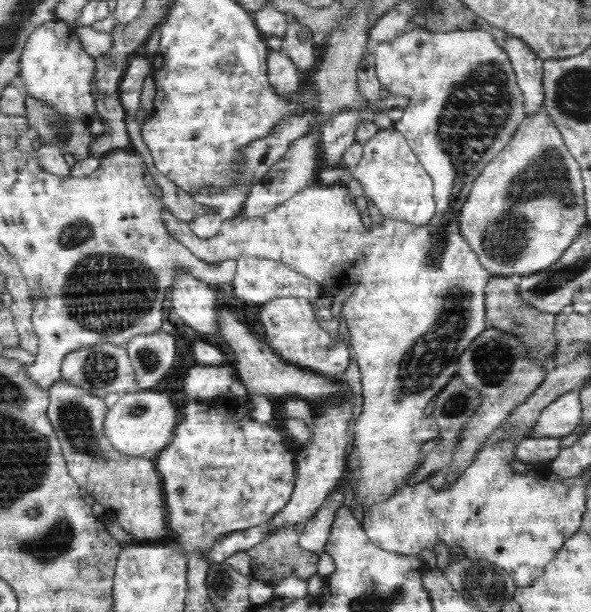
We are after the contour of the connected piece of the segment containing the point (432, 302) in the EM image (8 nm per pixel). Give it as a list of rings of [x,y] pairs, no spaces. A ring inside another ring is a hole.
[[[414,27],[410,31],[406,31],[402,37],[396,37],[394,41],[390,42],[384,42],[384,43],[379,43],[379,44],[374,44],[372,45],[372,53],[371,57],[375,60],[375,70],[378,76],[378,79],[380,80],[380,83],[384,85],[384,89],[387,89],[389,94],[391,95],[404,95],[405,97],[408,97],[409,100],[409,105],[408,108],[404,109],[404,113],[402,115],[402,119],[400,119],[399,122],[396,123],[395,128],[405,136],[407,139],[407,143],[411,147],[411,150],[415,153],[415,156],[420,160],[420,163],[422,166],[425,167],[425,170],[432,175],[432,179],[434,179],[434,197],[436,197],[436,211],[435,211],[435,216],[432,217],[432,219],[426,224],[426,225],[419,225],[416,226],[416,224],[412,224],[410,222],[406,222],[404,220],[394,220],[394,218],[384,218],[382,223],[372,223],[371,227],[365,228],[364,223],[362,223],[362,215],[360,211],[358,210],[358,207],[356,206],[356,202],[354,202],[354,197],[350,196],[350,191],[344,184],[332,184],[332,185],[323,185],[322,183],[314,183],[312,185],[308,185],[308,187],[304,187],[304,189],[301,189],[294,197],[290,197],[288,201],[285,201],[282,203],[282,205],[278,205],[276,209],[273,209],[272,211],[269,211],[268,213],[265,213],[264,215],[261,216],[254,216],[254,217],[249,217],[249,218],[244,218],[242,216],[236,216],[233,217],[232,219],[226,220],[222,222],[220,231],[214,236],[211,237],[210,239],[200,239],[198,236],[194,235],[194,232],[189,227],[188,223],[184,223],[183,221],[180,221],[179,219],[176,219],[165,207],[163,207],[163,203],[161,203],[161,191],[158,185],[155,184],[155,181],[153,180],[153,177],[151,176],[151,173],[149,171],[146,171],[146,183],[148,183],[148,186],[150,186],[150,189],[152,189],[152,192],[154,192],[154,196],[160,200],[160,205],[162,209],[162,219],[164,220],[164,223],[166,224],[168,233],[173,236],[174,239],[177,239],[184,247],[187,247],[196,257],[199,257],[202,261],[208,262],[209,264],[212,263],[222,263],[222,261],[226,261],[228,259],[232,260],[237,260],[238,257],[257,257],[258,259],[270,259],[274,261],[280,261],[281,263],[286,264],[290,269],[294,269],[294,271],[298,271],[298,273],[302,273],[302,275],[305,275],[306,277],[309,277],[312,281],[318,281],[320,283],[322,289],[321,293],[324,296],[331,296],[332,299],[334,299],[340,291],[342,291],[342,287],[348,287],[348,285],[352,285],[354,287],[354,293],[346,299],[344,302],[344,307],[342,307],[342,315],[344,315],[344,319],[346,319],[346,325],[348,325],[348,331],[350,331],[350,341],[351,341],[351,346],[353,347],[356,357],[358,358],[358,364],[360,367],[360,372],[362,375],[362,387],[363,387],[363,405],[362,405],[362,411],[358,415],[358,417],[355,419],[355,424],[354,424],[354,451],[352,453],[349,453],[347,455],[347,468],[345,469],[343,479],[342,479],[342,484],[343,487],[346,489],[346,493],[351,494],[355,493],[356,496],[356,503],[360,503],[362,505],[363,509],[366,510],[370,505],[374,505],[374,503],[378,503],[378,501],[386,501],[386,499],[390,499],[398,489],[404,487],[404,483],[406,483],[406,479],[418,469],[418,465],[422,463],[423,457],[426,454],[421,454],[420,449],[422,449],[422,445],[428,441],[435,440],[439,437],[439,429],[438,429],[438,422],[434,420],[432,417],[432,414],[426,415],[426,407],[428,407],[428,403],[432,401],[432,397],[434,395],[439,395],[440,391],[448,385],[448,381],[450,379],[454,379],[454,375],[458,373],[456,371],[456,365],[458,365],[458,357],[460,357],[460,353],[464,353],[464,349],[480,335],[480,333],[484,332],[484,329],[488,327],[488,323],[484,323],[484,321],[487,321],[487,315],[484,313],[484,287],[486,287],[486,284],[488,283],[488,280],[492,277],[492,275],[489,273],[487,269],[484,269],[482,267],[482,264],[480,263],[480,260],[478,259],[478,256],[470,249],[470,246],[464,239],[462,239],[462,235],[460,235],[460,231],[458,231],[458,215],[460,215],[460,209],[462,209],[462,205],[464,205],[464,201],[466,201],[466,197],[468,197],[468,193],[470,193],[470,189],[472,189],[472,183],[474,183],[474,179],[482,173],[482,169],[510,143],[510,139],[512,139],[512,135],[516,133],[516,129],[520,127],[520,123],[522,123],[524,117],[525,117],[525,111],[524,111],[524,101],[525,98],[522,95],[522,90],[520,87],[518,87],[518,82],[517,82],[517,77],[515,74],[515,71],[513,70],[513,65],[511,64],[511,59],[509,58],[509,55],[506,53],[504,49],[502,49],[497,43],[494,37],[490,35],[489,33],[486,33],[485,31],[482,31],[480,29],[474,29],[474,30],[458,30],[455,32],[450,32],[450,33],[434,33],[430,32],[430,30],[425,30],[424,28],[420,27]],[[476,141],[480,141],[482,143],[482,147],[484,147],[484,151],[480,149],[476,149],[476,155],[480,155],[478,157],[478,161],[474,161],[474,143]]]

